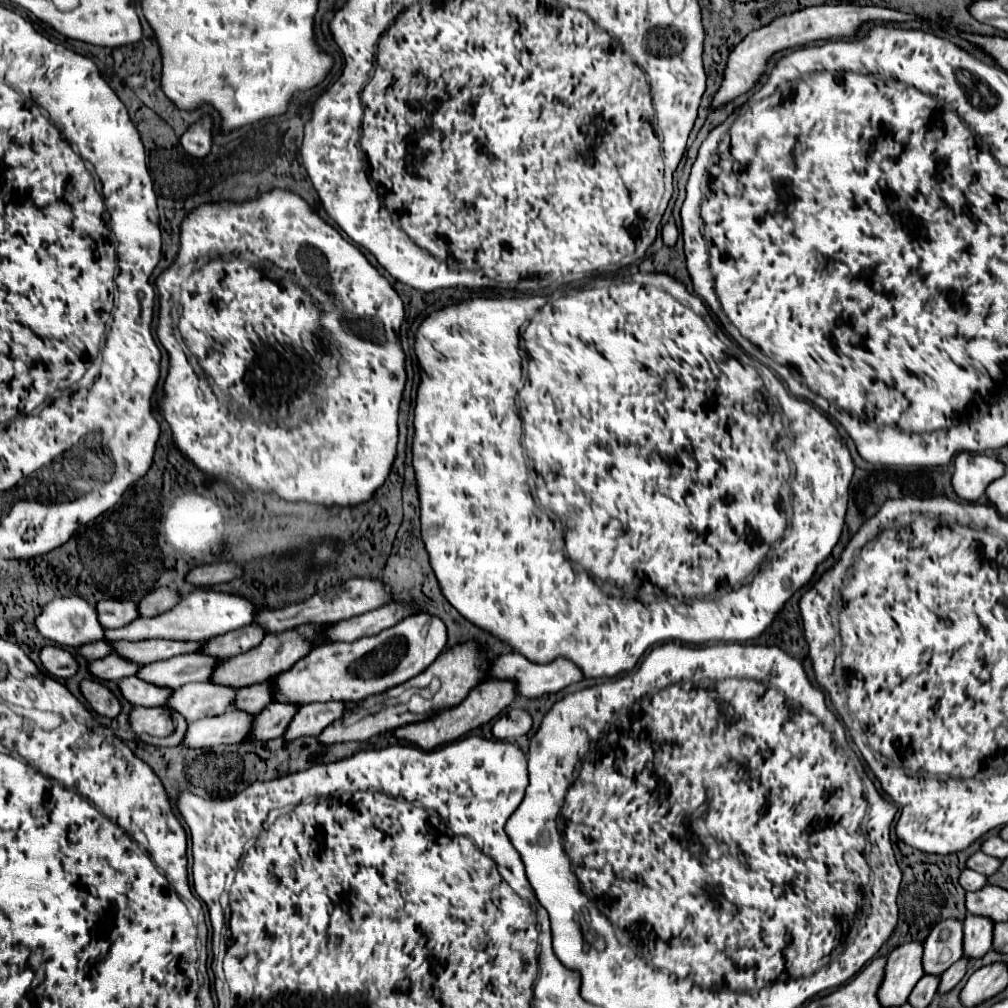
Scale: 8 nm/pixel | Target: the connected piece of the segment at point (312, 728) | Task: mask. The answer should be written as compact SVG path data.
M324 702L324 704L304 704L294 722L290 722L284 738L300 738L300 736L318 736L332 722L342 718L346 712L346 702Z

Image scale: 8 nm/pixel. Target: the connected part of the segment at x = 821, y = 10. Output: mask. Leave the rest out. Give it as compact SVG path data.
M812 6L812 8L804 8L792 14L784 14L776 20L772 20L768 26L762 26L760 30L750 32L730 54L730 66L726 66L726 78L722 82L722 88L718 90L718 94L712 100L712 108L718 108L726 102L730 102L732 98L748 92L754 82L762 76L764 68L766 68L766 60L774 54L780 52L784 48L794 48L794 46L804 46L808 42L814 40L826 40L826 38L842 38L842 36L852 36L858 26L862 22L868 20L896 20L896 22L904 22L910 20L912 16L896 12L896 10L888 10L888 8L878 8L878 6Z

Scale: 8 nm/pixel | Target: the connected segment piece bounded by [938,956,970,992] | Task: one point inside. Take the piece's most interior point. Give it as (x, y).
(955, 973)

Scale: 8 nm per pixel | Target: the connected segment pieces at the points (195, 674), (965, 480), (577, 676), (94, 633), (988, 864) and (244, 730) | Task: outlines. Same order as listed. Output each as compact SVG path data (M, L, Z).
M210 654L174 656L170 660L142 666L142 672L138 672L138 678L146 682L154 682L156 686L180 688L190 682L208 682L210 674L214 674L214 670L218 668L218 662L224 662L224 660Z
M958 454L954 460L952 486L956 494L968 502L976 502L988 488L988 484L1000 478L1006 466L986 454Z
M520 652L504 654L494 658L492 678L516 678L518 694L528 698L540 698L542 694L560 692L562 688L580 682L582 670L566 658L556 658L550 664L538 664L528 660Z
M78 596L56 598L46 604L36 618L36 628L44 638L74 650L104 638L96 606Z
M976 852L976 854L972 854L972 856L968 858L966 866L972 868L972 870L978 870L978 872L982 872L982 874L992 876L992 874L1002 866L1002 860L1000 860L1000 858L994 858L994 856L988 856L988 854L984 854L984 852Z
M230 708L226 714L192 722L184 744L192 748L212 748L218 744L246 742L250 740L252 724L254 714L240 708Z

